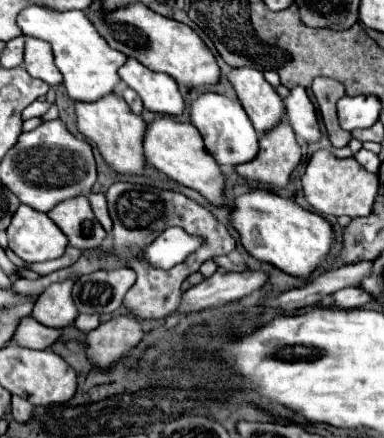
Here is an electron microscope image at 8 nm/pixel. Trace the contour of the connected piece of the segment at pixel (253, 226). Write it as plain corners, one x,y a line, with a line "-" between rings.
248,191
234,199
230,223
240,235
244,249
258,261
276,265
294,277
308,277
316,265
326,261
334,245
334,231
330,223
314,211
298,207
292,199
282,199
272,191

